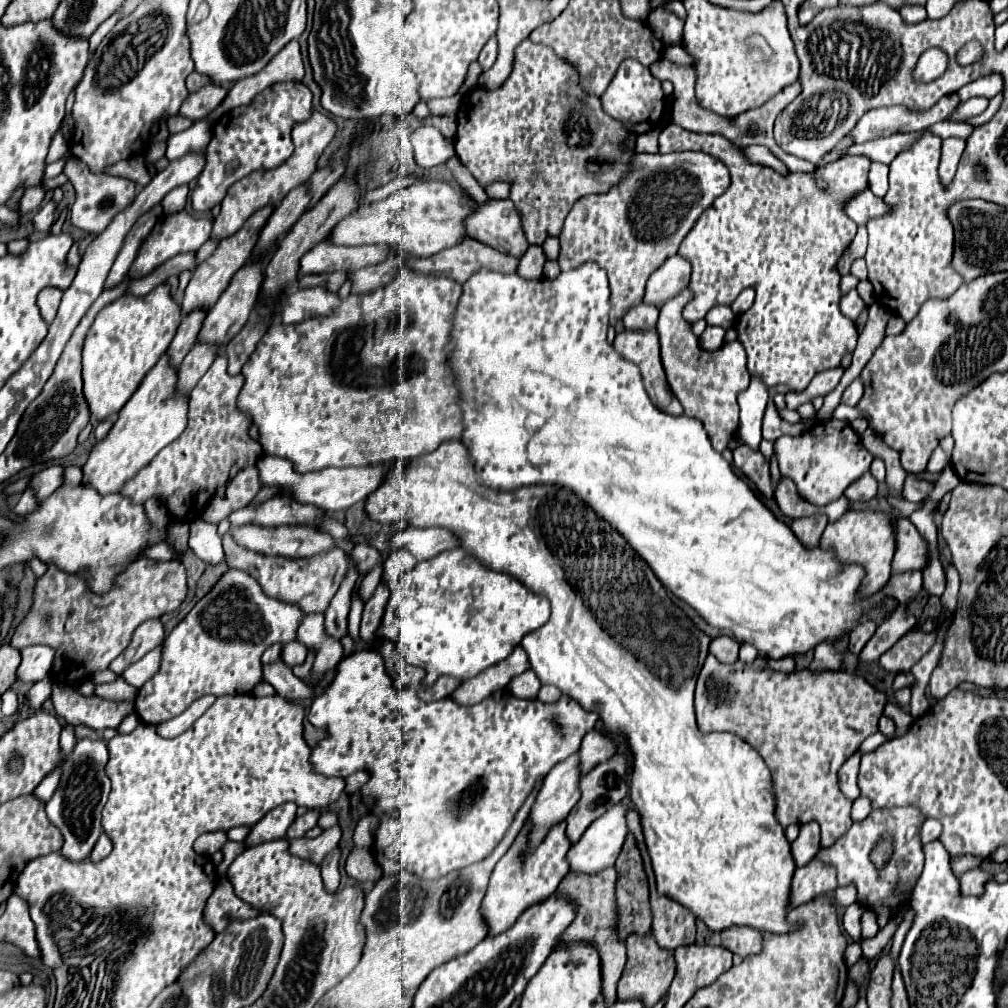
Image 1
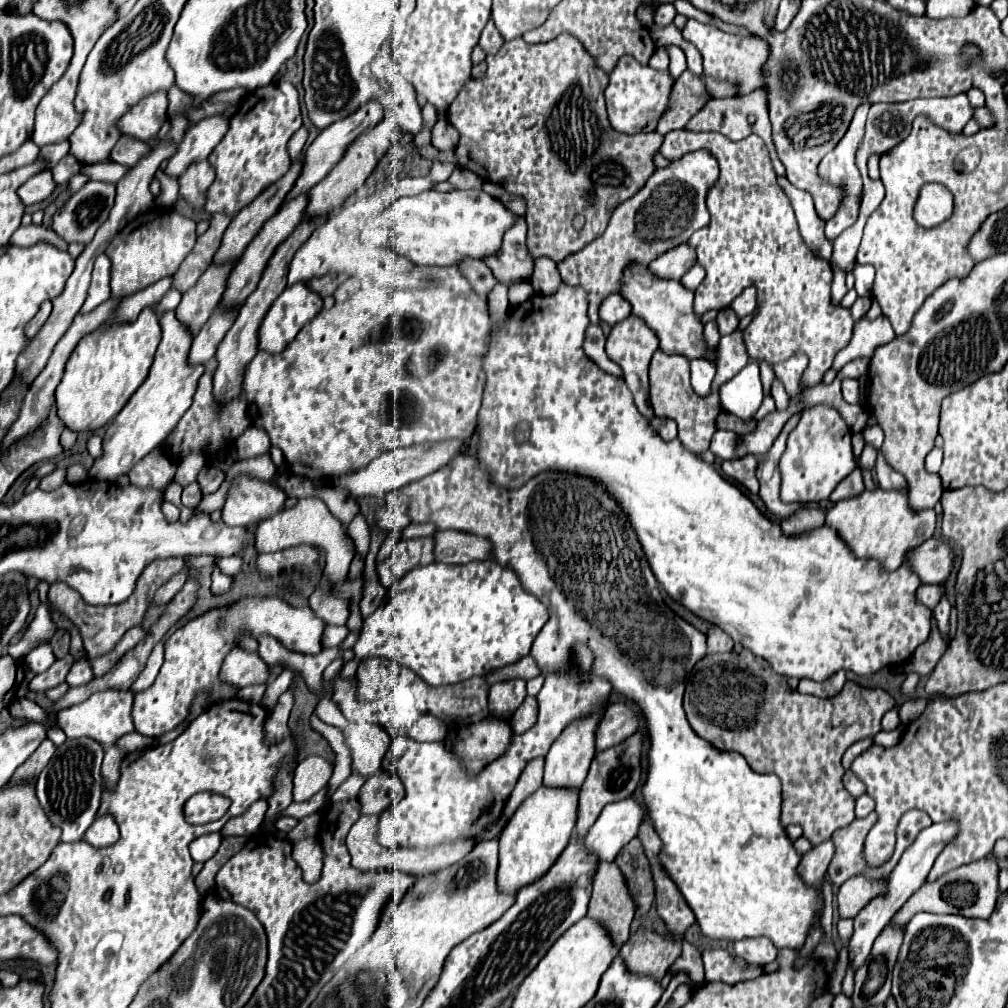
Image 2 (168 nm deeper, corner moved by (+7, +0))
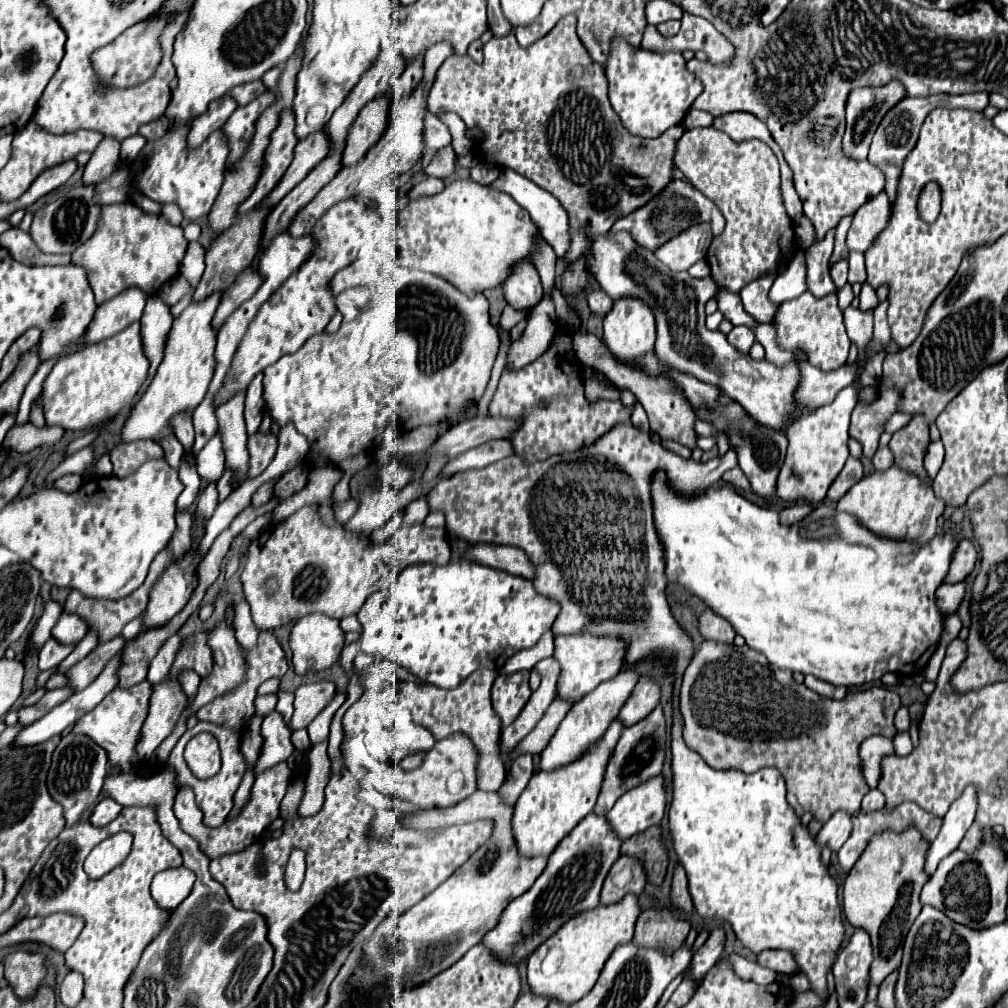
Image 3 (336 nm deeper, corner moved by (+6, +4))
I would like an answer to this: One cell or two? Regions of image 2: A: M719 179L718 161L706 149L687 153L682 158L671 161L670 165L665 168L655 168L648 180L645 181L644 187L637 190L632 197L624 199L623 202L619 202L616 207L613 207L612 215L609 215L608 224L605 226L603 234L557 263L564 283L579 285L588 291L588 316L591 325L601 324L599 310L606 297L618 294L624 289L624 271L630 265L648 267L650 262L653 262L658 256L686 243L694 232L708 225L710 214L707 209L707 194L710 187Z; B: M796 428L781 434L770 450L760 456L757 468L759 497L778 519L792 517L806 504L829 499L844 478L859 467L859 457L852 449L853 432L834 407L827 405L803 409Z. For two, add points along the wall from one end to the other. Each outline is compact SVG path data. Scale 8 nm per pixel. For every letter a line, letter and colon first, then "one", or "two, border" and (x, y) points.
A: one
B: two, border (788, 434), (777, 465), (780, 475), (780, 497), (785, 502), (803, 502), (805, 504)

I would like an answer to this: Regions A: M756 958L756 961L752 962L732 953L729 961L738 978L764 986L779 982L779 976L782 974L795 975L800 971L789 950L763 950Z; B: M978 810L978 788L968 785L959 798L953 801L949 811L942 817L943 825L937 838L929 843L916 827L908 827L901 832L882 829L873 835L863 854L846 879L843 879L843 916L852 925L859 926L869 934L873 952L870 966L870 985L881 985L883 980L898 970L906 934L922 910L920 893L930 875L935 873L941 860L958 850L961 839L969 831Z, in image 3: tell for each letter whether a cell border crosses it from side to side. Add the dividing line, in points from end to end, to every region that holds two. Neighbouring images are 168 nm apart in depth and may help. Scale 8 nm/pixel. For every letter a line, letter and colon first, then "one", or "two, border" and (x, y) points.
A: two, border (755, 962), (774, 970), (779, 975)
B: two, border (930, 843), (923, 866), (929, 875)

